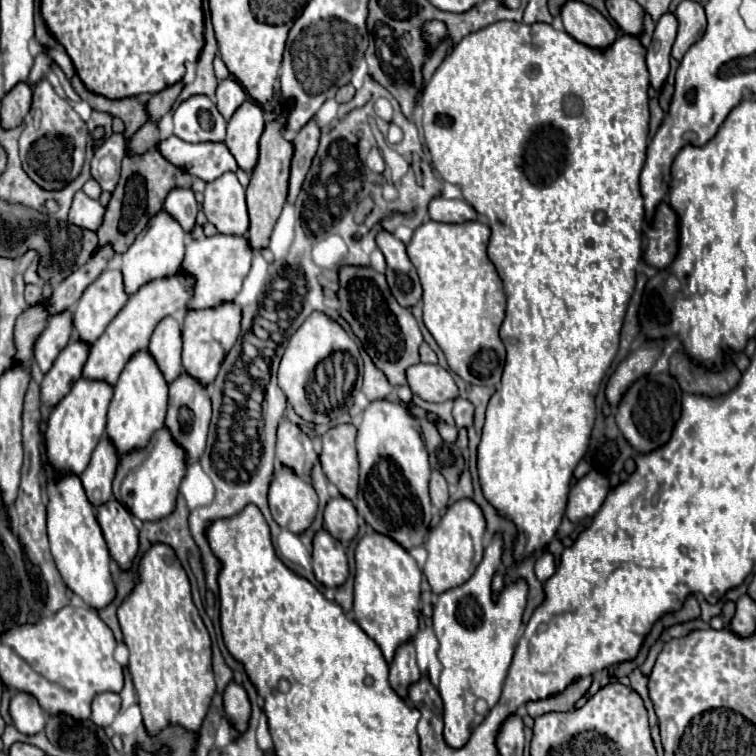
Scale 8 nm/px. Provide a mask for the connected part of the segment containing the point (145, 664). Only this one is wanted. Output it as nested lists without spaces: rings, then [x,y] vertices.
[[[163,542],[151,544],[151,548],[143,554],[137,572],[139,572],[139,580],[133,586],[133,590],[125,596],[121,606],[117,608],[117,618],[123,630],[125,644],[129,648],[129,672],[137,690],[143,722],[149,734],[157,734],[167,724],[181,724],[187,730],[195,732],[199,730],[209,710],[209,702],[215,694],[209,632],[199,616],[199,610],[193,604],[189,578],[171,546]]]

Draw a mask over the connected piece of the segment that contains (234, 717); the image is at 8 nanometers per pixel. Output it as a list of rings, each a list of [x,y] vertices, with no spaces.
[[[231,680],[223,692],[223,704],[225,704],[225,716],[227,720],[239,730],[247,730],[247,722],[251,716],[251,704],[247,698],[247,692],[241,684]]]

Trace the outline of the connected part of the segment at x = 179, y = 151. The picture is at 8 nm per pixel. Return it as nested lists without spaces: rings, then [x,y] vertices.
[[[169,136],[159,142],[159,150],[163,150],[163,156],[169,162],[175,162],[181,170],[187,170],[189,174],[213,182],[225,172],[237,172],[237,160],[229,152],[229,148],[219,142],[201,142],[201,144],[191,144],[185,142],[177,136]]]

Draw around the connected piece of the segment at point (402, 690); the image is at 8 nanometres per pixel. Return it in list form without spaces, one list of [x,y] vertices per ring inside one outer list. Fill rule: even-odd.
[[[405,642],[397,648],[395,658],[391,662],[391,674],[389,674],[389,682],[391,688],[401,696],[407,698],[407,688],[409,684],[417,682],[421,676],[417,660],[415,660],[415,648],[413,642]]]

